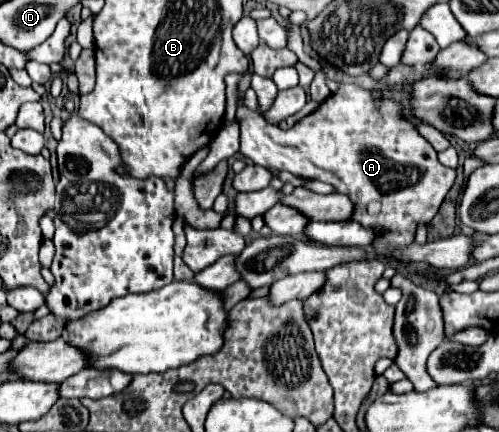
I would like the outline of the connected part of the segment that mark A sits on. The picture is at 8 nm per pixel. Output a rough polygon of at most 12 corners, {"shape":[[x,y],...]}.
{"shape":[[340,85],[282,129],[242,107],[240,153],[330,183],[372,249],[414,243],[456,171],[384,99]]}

